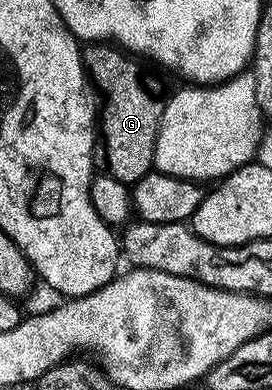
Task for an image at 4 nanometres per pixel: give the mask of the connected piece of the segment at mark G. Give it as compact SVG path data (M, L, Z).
M111 42L88 43L82 49L82 54L83 71L94 87L96 84L99 96L103 99L103 109L100 107L97 112L97 156L101 161L102 171L128 186L136 184L146 172L152 171L155 162L157 134L167 105L163 80L158 76L158 71L143 73L142 66L138 64L140 61L134 55L128 54Z

